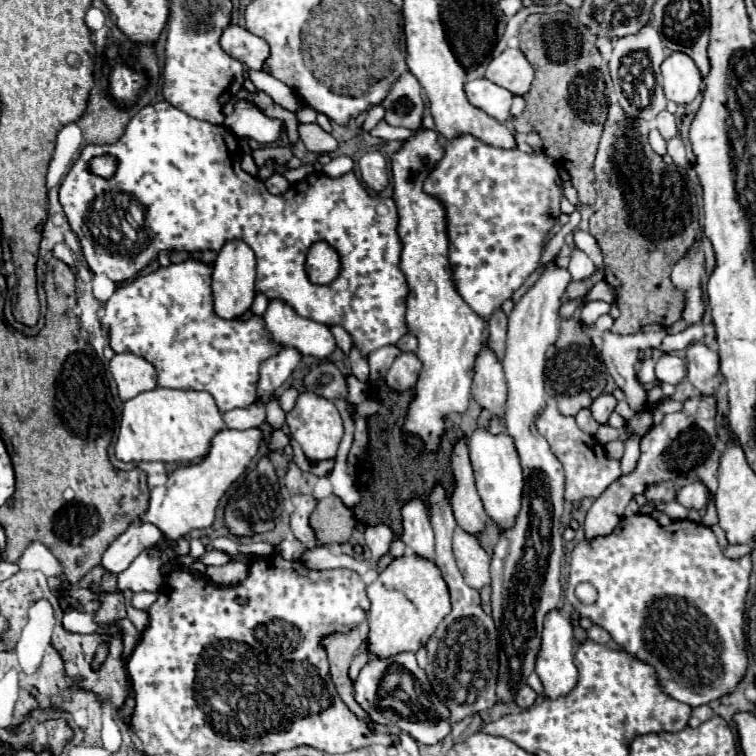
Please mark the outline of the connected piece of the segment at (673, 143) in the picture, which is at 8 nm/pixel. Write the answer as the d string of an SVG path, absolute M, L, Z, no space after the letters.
M673 137L667 141L667 153L673 157L675 165L679 167L687 167L687 159L685 159L685 145L681 141L681 137Z

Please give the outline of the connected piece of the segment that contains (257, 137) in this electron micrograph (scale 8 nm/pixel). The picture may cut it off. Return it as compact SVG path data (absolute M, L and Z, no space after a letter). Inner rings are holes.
M241 99L235 103L231 115L225 117L223 123L235 137L247 137L261 145L269 145L281 137L285 131L285 123L281 119L265 115L255 103Z

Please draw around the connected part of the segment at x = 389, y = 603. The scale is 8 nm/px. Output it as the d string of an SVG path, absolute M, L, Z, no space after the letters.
M417 555L395 559L371 585L367 585L371 601L367 615L367 649L371 657L387 659L403 651L417 653L433 635L441 619L451 611L449 591L433 561Z

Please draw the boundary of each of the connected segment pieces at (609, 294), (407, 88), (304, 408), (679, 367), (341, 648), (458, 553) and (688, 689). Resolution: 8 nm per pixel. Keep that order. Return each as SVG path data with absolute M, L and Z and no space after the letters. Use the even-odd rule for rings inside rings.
M599 281L599 283L587 293L587 299L589 299L589 301L597 301L597 299L601 299L601 301L615 301L615 295L613 295L613 289L611 289L609 283Z
M403 73L399 81L395 81L389 95L385 97L383 107L387 109L385 121L389 125L417 129L421 125L421 115L423 115L419 81L411 73Z
M301 393L295 401L295 407L287 413L287 425L289 425L291 437L301 445L305 457L311 463L335 459L337 447L343 437L343 421L337 407L329 399L313 393Z
M663 353L657 363L655 363L655 373L657 373L657 379L663 381L663 383L671 383L671 385L679 385L687 371L685 371L685 361L675 357L675 355L669 355L669 353Z
M357 625L353 627L353 631L349 633L341 633L341 635L325 635L325 639L321 639L321 645L327 651L327 659L329 659L329 673L333 679L333 685L337 689L337 693L341 695L343 703L359 717L359 719L367 719L365 711L355 703L353 699L353 683L349 681L349 665L351 659L355 655L355 651L359 649L359 645L363 643L367 633L365 625Z
M461 527L455 529L453 537L453 553L457 559L457 565L465 577L465 583L473 589L481 589L491 583L489 577L489 561L491 557L483 551L477 537L465 533Z
M639 513L623 517L615 531L607 537L597 537L593 541L583 539L577 543L571 555L565 597L581 617L587 617L609 631L623 651L629 651L637 659L653 665L667 695L691 707L699 707L735 691L737 683L745 675L745 599L749 573L751 557L745 555L737 561L727 559L711 527L687 519L673 521L663 527L651 515ZM583 581L591 583L599 593L593 605L583 605L573 593Z

